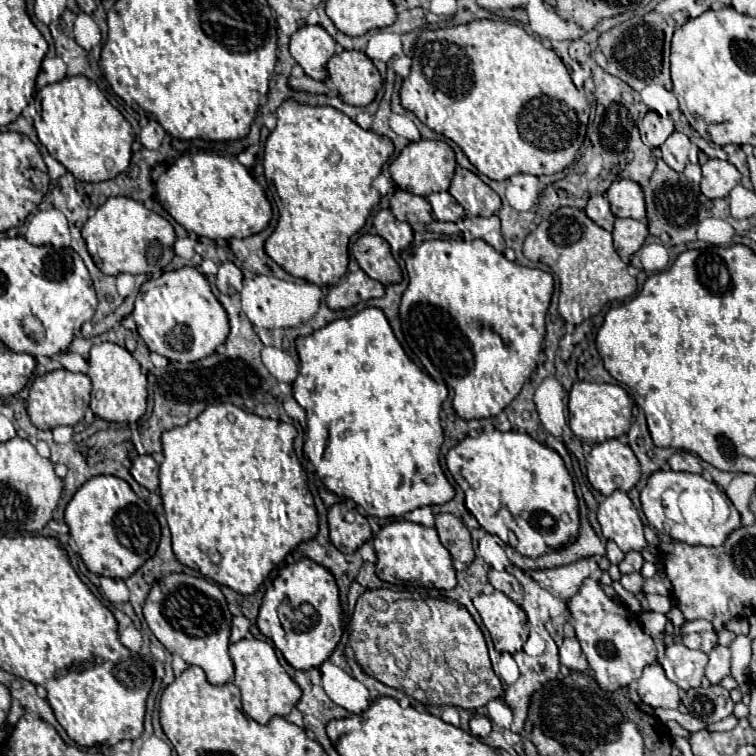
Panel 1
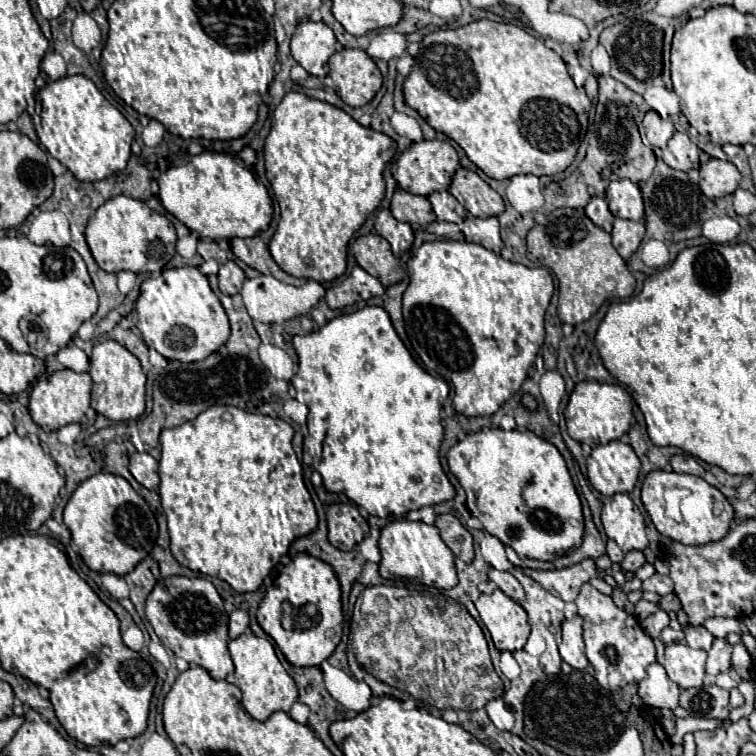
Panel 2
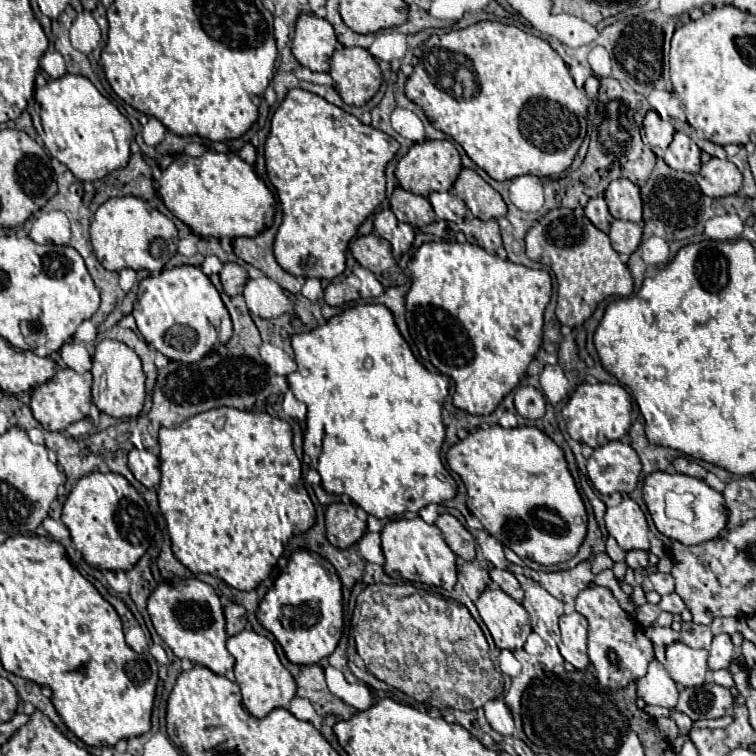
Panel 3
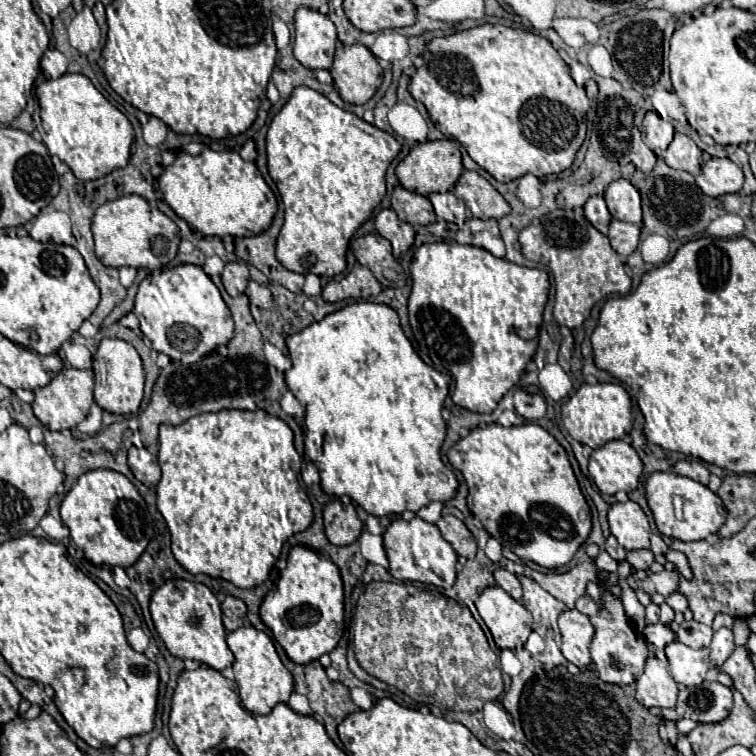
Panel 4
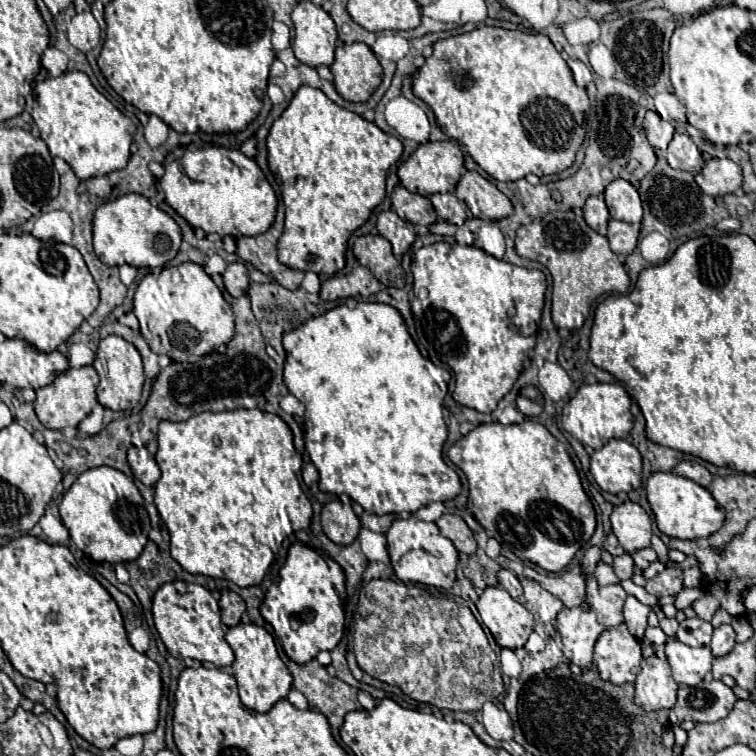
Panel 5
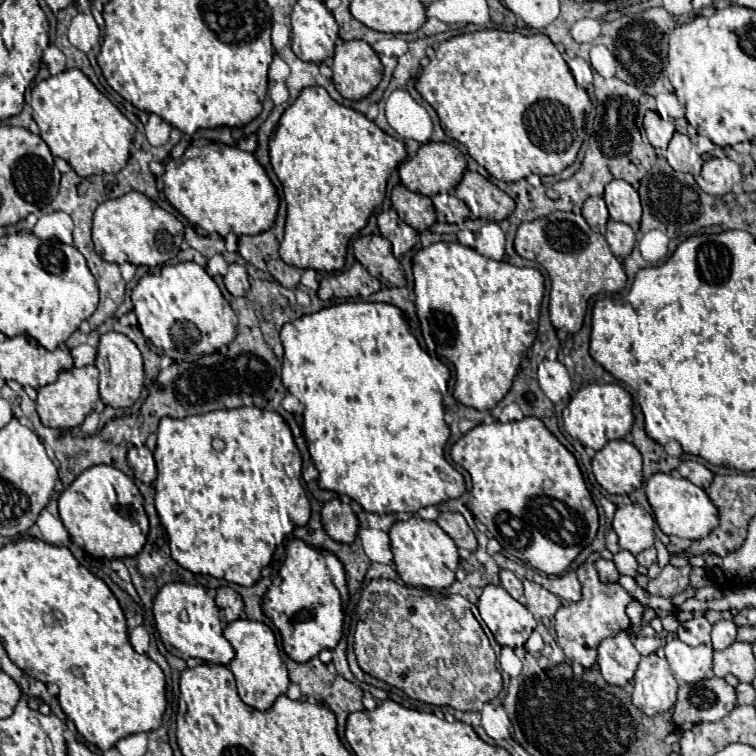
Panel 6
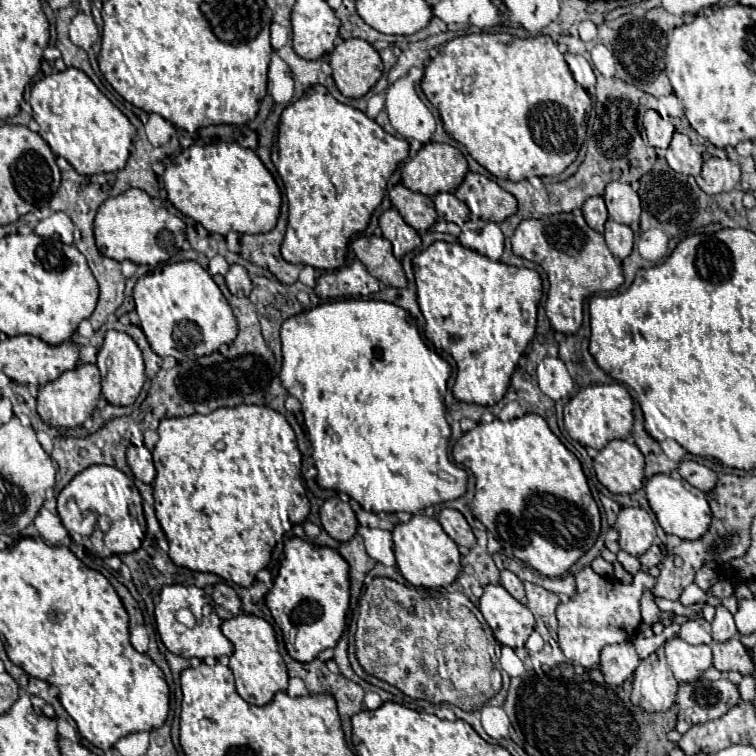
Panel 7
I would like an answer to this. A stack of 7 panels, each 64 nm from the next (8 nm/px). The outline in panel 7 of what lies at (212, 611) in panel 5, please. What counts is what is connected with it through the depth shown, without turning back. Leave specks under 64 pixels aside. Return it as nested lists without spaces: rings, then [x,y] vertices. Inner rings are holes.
[[[174,584],[174,586],[164,586],[162,588],[162,596],[156,604],[156,610],[154,610],[154,616],[156,616],[156,628],[158,628],[158,634],[164,642],[164,646],[182,656],[182,658],[220,658],[220,656],[230,656],[232,654],[232,642],[220,632],[220,624],[222,620],[218,618],[216,610],[214,610],[214,604],[212,604],[212,598],[202,590],[202,588],[196,588],[196,586],[182,586],[182,584]],[[180,608],[190,608],[192,614],[196,616],[196,626],[194,628],[186,628],[184,624],[180,624],[176,620],[176,612]]]

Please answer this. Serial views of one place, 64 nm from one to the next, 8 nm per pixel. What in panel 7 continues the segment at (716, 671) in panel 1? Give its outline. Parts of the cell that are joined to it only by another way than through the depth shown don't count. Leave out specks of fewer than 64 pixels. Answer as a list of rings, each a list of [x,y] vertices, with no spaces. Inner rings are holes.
[[[722,604],[716,606],[716,616],[712,622],[712,638],[716,642],[726,642],[730,638],[734,638],[738,634],[736,626],[734,626],[734,618],[730,614],[730,610]]]

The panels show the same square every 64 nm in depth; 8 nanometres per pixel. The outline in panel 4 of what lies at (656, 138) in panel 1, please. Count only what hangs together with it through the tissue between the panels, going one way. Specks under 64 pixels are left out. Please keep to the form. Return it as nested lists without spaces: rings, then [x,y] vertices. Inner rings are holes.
[[[648,112],[643,119],[643,137],[652,150],[666,150],[674,136],[674,126],[662,120],[656,112]]]

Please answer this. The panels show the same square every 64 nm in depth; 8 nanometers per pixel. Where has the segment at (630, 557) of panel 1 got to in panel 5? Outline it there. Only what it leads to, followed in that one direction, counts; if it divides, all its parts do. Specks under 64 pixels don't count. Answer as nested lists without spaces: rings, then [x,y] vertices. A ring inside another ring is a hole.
[[[642,548],[642,550],[634,552],[632,558],[634,558],[634,562],[636,562],[638,568],[648,568],[656,560],[656,552],[652,548]]]

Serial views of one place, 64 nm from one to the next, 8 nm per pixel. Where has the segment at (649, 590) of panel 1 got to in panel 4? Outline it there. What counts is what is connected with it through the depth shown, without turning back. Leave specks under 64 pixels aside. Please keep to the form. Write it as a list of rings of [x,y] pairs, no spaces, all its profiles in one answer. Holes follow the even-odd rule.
[[[662,570],[658,574],[650,574],[648,576],[648,582],[654,586],[654,590],[662,596],[670,596],[678,590],[678,580],[680,580],[680,574],[676,570]]]

